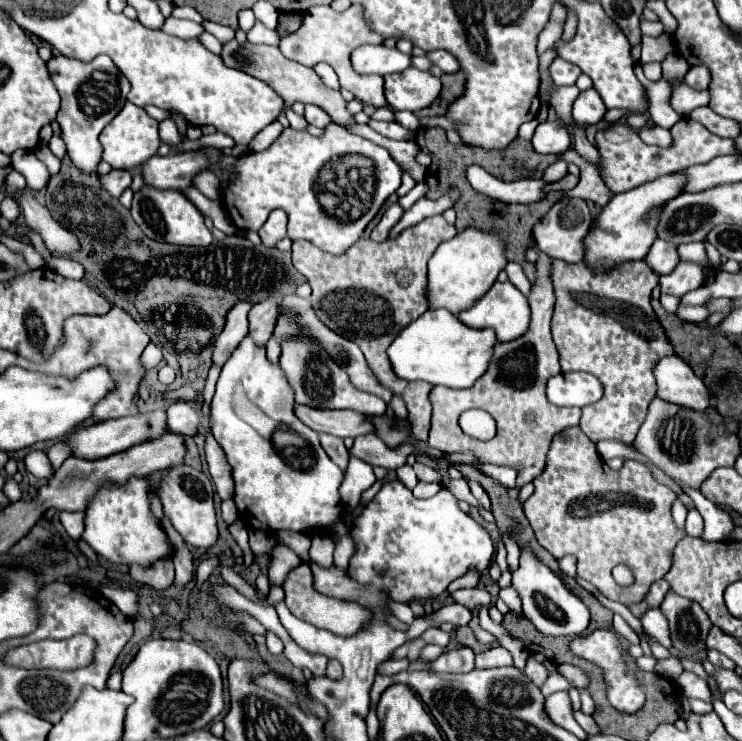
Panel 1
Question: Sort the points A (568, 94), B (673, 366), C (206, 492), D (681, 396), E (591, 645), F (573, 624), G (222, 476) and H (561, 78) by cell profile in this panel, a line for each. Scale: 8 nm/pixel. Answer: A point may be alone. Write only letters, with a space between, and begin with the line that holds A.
A
B D
C
E
F
G
H

